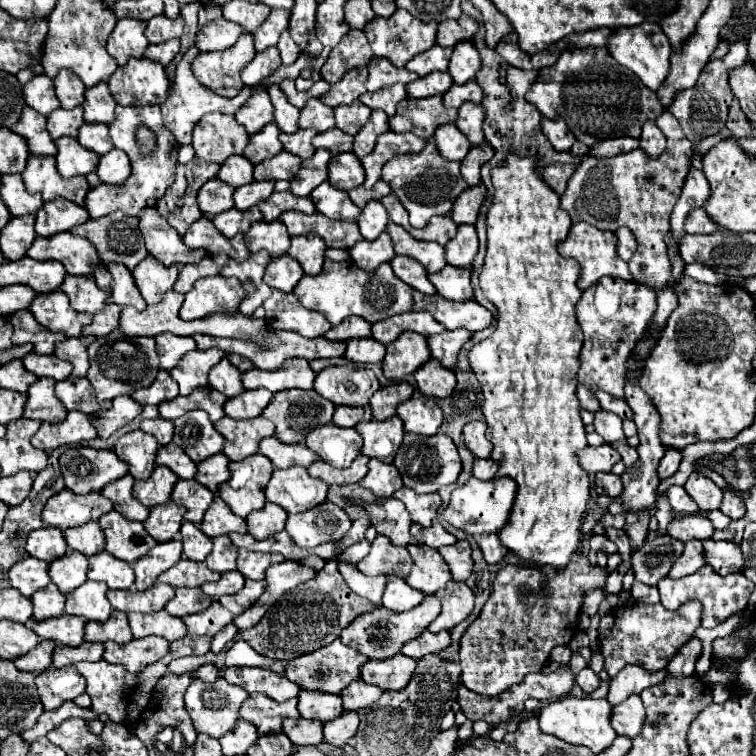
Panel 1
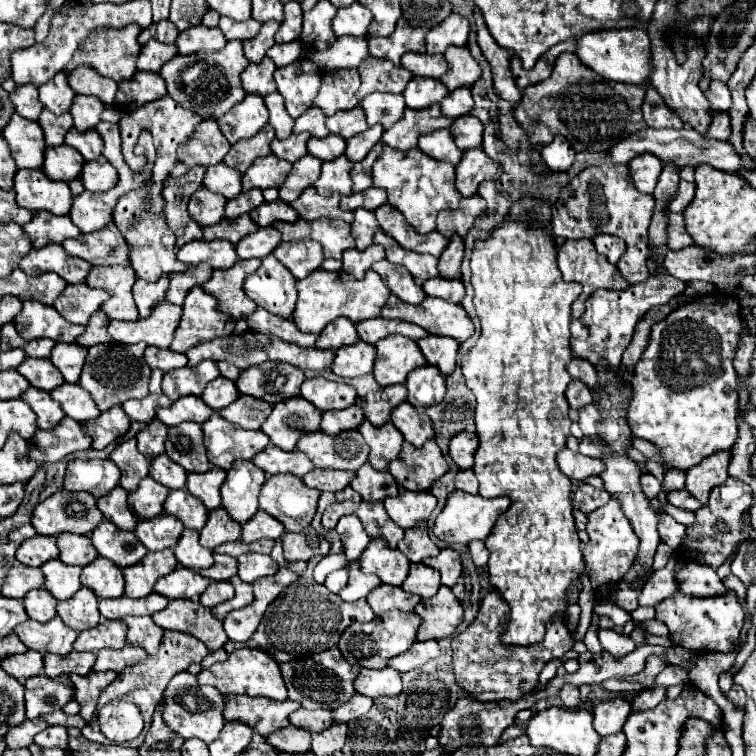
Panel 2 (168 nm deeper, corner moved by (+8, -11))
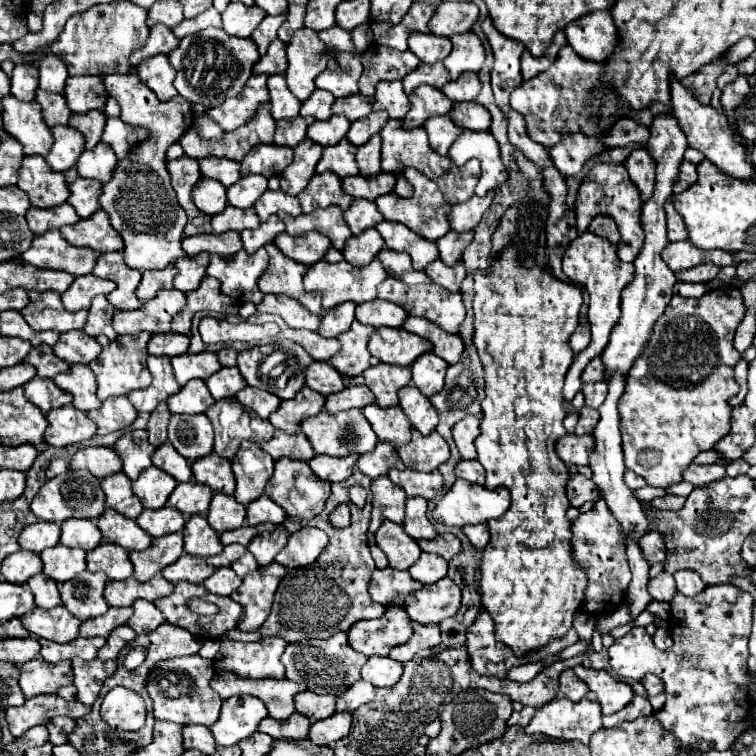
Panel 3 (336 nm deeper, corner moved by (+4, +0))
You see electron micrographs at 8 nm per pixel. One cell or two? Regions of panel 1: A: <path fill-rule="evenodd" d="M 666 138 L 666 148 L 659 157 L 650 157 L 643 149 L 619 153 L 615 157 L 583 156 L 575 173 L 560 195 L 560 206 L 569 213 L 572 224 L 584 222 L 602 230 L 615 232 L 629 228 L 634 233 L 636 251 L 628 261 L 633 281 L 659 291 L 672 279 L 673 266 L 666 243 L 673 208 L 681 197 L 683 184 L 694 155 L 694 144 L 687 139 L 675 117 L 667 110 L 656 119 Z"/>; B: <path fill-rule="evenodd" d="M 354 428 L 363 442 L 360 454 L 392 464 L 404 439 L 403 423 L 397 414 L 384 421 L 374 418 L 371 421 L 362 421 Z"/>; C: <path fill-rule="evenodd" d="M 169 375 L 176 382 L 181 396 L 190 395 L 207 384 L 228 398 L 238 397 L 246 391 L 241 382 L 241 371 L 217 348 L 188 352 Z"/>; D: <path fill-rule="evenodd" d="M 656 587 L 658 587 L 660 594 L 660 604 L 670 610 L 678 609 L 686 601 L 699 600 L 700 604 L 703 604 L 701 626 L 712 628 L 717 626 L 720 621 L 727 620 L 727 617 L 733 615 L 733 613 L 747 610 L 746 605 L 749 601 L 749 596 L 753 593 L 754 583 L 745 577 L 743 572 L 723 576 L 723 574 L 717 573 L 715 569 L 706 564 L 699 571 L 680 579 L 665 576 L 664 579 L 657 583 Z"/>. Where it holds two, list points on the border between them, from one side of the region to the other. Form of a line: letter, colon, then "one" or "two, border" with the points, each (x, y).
A: one
B: one
C: two, border (224, 357), (208, 371), (208, 383)
D: one

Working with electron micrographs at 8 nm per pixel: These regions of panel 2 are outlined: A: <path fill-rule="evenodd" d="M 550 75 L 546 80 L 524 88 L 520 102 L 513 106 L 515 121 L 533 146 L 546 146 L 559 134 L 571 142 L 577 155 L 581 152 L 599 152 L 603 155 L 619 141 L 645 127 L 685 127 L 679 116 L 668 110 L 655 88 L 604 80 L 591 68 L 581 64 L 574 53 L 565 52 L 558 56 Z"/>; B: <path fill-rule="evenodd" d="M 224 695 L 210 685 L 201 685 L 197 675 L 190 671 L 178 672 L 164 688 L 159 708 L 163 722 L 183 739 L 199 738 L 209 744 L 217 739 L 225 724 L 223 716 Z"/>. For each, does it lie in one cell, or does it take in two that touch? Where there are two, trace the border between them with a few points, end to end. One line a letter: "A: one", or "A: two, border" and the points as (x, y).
A: two, border (648, 86), (641, 107), (643, 123), (646, 126)
B: one

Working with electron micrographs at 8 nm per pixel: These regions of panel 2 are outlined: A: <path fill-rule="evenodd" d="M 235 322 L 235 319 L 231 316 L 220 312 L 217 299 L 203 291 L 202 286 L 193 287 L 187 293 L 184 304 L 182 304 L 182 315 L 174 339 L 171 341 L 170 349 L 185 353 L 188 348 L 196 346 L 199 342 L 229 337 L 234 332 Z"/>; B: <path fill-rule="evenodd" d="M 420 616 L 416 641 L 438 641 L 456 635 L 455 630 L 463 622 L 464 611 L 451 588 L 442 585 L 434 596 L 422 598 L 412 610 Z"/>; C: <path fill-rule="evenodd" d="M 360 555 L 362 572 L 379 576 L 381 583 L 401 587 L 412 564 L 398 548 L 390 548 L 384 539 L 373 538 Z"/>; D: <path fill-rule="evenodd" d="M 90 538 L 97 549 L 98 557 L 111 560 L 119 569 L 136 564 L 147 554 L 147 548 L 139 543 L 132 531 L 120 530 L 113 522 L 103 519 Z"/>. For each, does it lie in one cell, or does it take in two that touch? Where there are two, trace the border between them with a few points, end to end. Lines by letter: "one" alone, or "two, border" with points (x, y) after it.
A: one
B: one
C: one
D: one

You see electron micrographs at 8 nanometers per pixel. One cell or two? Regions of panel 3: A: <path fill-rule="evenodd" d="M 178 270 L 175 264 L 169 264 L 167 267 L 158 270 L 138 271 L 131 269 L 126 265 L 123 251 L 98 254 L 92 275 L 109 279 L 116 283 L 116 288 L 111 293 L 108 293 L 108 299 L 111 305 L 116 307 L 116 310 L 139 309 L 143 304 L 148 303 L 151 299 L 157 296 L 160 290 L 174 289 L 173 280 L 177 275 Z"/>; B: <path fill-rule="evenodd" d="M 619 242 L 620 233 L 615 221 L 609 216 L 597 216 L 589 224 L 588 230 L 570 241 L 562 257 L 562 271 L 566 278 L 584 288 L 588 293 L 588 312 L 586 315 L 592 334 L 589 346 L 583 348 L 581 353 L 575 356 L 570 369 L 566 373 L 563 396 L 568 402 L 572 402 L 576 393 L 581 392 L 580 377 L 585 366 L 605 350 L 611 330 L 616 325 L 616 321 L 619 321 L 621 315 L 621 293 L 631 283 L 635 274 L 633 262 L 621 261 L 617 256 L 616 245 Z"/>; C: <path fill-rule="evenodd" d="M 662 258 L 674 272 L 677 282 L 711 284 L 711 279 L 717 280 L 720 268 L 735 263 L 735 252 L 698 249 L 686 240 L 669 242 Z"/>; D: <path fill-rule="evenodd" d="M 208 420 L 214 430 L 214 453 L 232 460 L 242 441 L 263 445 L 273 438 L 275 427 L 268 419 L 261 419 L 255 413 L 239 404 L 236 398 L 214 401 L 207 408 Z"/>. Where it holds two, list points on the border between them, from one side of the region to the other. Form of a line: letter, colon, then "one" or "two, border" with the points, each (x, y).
A: two, border (142, 272), (134, 293), (144, 303)
B: two, border (588, 230), (603, 236), (615, 246)
C: two, border (719, 268), (716, 264), (700, 263), (674, 272)
D: one

